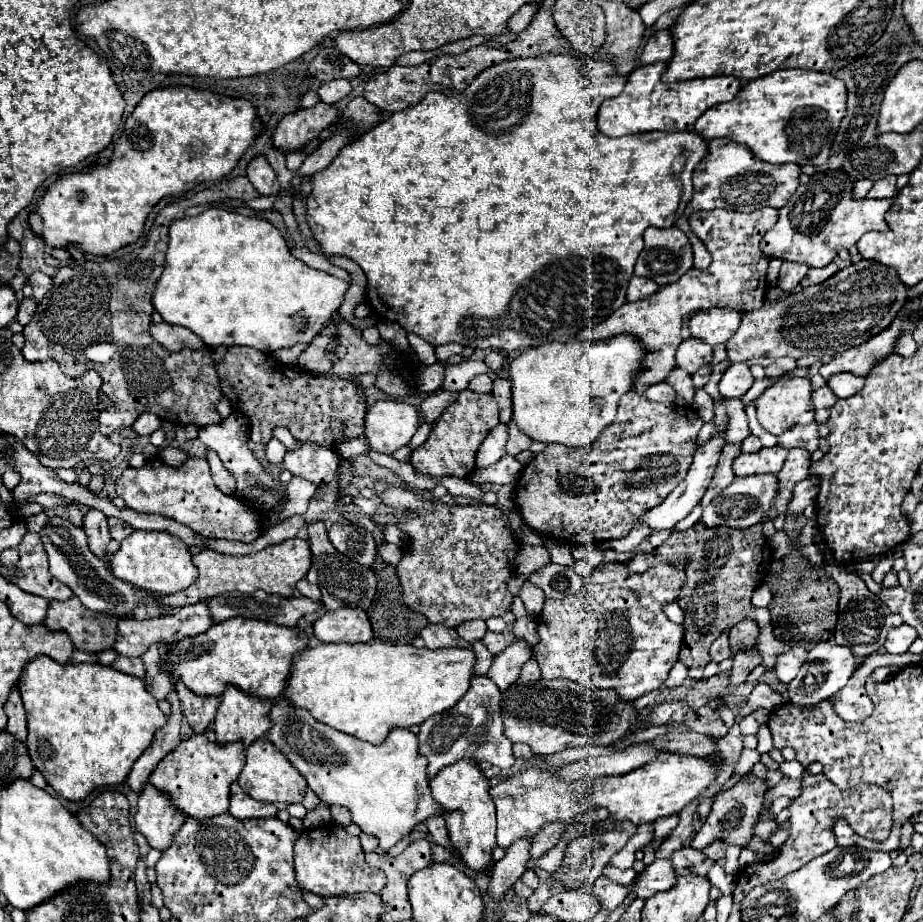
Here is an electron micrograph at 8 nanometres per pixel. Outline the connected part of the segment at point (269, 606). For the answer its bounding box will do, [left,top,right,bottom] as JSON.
[208,590,322,628]

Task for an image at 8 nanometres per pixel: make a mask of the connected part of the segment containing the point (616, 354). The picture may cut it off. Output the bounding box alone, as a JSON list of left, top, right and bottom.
[510,336,644,446]

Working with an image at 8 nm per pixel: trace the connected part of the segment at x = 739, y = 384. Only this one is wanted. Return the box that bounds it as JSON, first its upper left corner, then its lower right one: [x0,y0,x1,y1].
[720,364,754,398]

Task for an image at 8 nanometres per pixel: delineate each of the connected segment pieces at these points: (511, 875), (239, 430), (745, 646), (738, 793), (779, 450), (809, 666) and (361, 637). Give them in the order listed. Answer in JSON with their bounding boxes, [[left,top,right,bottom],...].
[[488,838,532,900],[198,412,288,512],[730,620,758,652],[692,778,766,850],[732,446,788,476],[788,640,856,708],[314,608,374,642]]

